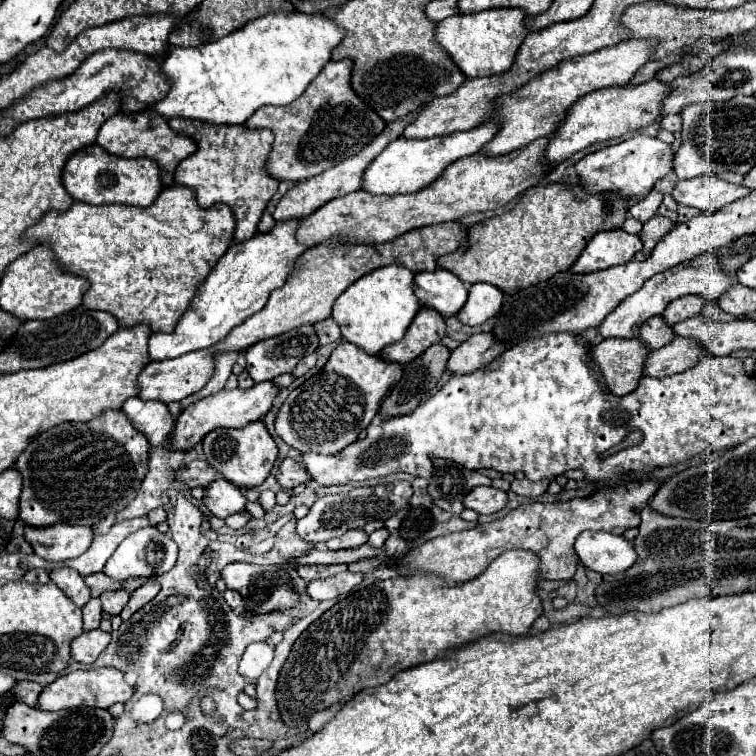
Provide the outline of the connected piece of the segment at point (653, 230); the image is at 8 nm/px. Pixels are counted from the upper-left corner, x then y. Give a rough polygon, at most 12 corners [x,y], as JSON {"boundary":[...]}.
{"boundary":[[654,216],[638,234],[644,244],[642,254],[648,254],[674,224],[670,218]]}

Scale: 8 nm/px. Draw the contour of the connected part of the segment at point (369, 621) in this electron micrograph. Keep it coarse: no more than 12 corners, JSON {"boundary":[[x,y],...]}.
{"boundary":[[540,562],[360,588],[296,640],[286,726],[542,616]]}

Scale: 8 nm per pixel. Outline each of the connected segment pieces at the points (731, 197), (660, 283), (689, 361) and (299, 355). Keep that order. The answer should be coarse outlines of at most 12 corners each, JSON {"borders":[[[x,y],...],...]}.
{"borders":[[[718,176],[682,180],[676,204],[714,214],[750,190]],[[712,252],[652,276],[600,324],[602,338],[638,338],[668,302],[716,300],[736,282]],[[674,338],[644,360],[644,376],[670,376],[708,356],[698,342]],[[312,324],[246,350],[254,382],[274,380],[318,348]]]}

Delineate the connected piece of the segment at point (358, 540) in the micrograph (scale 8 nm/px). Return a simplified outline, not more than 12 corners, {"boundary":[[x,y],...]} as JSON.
{"boundary":[[350,530],[340,538],[328,540],[328,550],[346,550],[366,544],[364,530]]}

